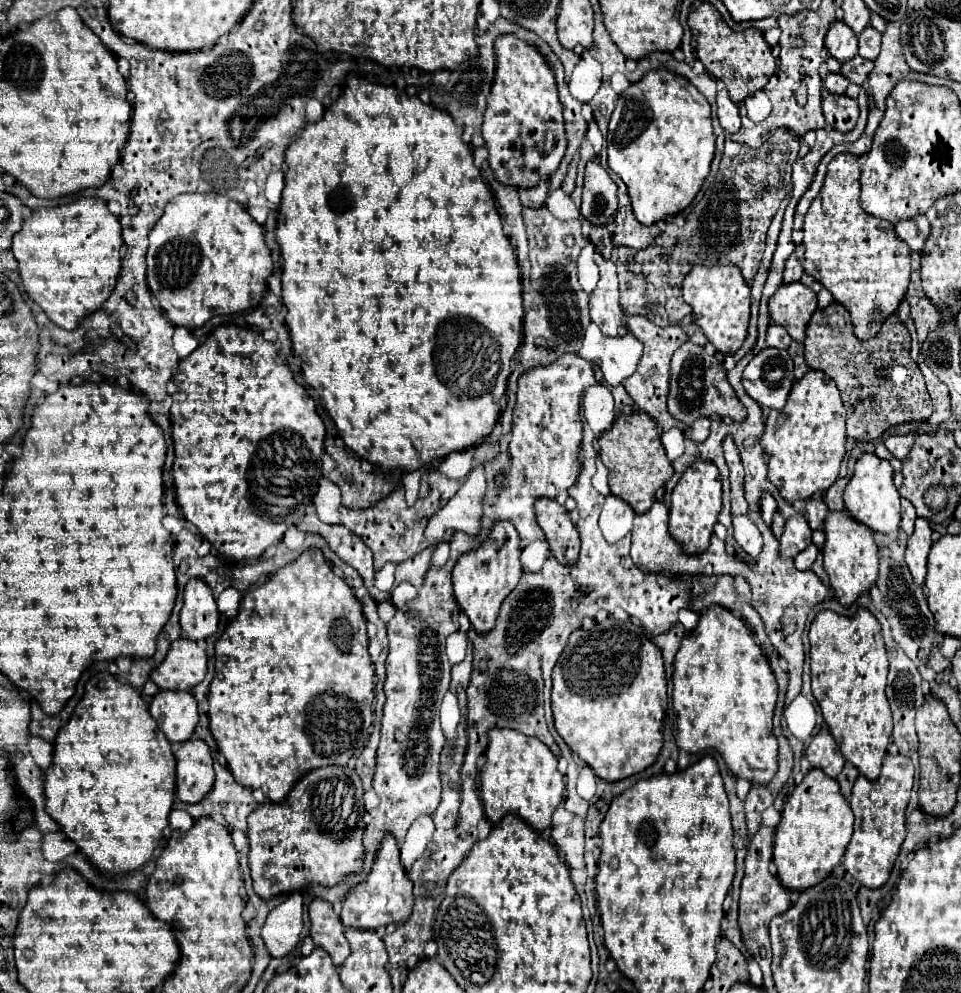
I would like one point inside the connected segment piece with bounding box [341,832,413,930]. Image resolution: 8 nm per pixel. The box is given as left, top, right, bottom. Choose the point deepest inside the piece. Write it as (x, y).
(385, 896)

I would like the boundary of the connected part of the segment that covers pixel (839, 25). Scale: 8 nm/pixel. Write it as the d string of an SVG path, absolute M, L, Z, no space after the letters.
M835 20L827 30L825 48L839 62L847 62L857 54L857 34L845 22Z

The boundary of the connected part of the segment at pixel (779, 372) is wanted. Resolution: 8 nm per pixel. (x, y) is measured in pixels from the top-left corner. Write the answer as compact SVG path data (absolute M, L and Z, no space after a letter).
M769 346L763 348L743 372L747 394L771 410L783 410L793 380L793 360L789 352Z

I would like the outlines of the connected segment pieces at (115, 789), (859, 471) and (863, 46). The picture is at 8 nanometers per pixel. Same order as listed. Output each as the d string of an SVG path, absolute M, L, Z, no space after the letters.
M99 672L93 678L89 678L89 682L85 684L85 694L79 700L73 716L59 730L59 734L55 738L53 760L51 760L51 766L45 770L45 802L47 802L45 810L61 826L61 830L67 834L67 838L71 838L79 846L79 850L83 854L87 854L87 858L93 862L95 868L99 868L103 872L109 872L109 874L139 870L149 860L153 850L157 848L157 844L163 836L163 828L167 826L167 818L169 818L169 812L171 812L173 794L175 794L175 758L173 758L173 752L169 750L169 746L171 746L169 740L165 738L165 734L159 730L157 722L149 714L149 708L147 708L145 700L141 698L141 692L137 688L133 688L131 684L119 682L109 672Z
M861 454L855 462L855 474L845 488L845 510L857 520L863 522L867 528L875 532L897 532L901 524L901 508L899 508L899 490L893 484L893 468L889 460L881 460L875 454Z
M867 26L859 34L859 54L863 58L875 60L879 56L879 46L881 46L881 34L873 26Z

